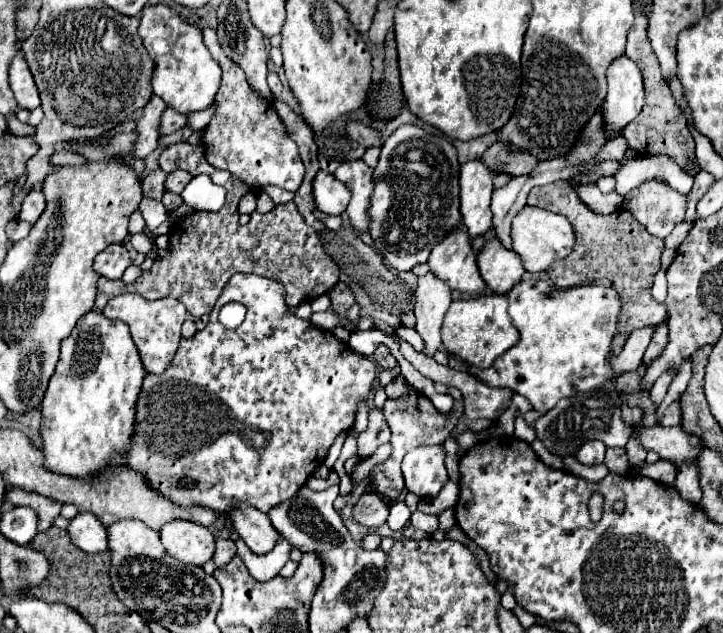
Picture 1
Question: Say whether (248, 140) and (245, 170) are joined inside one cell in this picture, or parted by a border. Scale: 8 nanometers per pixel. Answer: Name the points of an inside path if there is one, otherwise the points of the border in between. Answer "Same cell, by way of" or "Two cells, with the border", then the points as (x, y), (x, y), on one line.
Same cell, by way of (246, 155)

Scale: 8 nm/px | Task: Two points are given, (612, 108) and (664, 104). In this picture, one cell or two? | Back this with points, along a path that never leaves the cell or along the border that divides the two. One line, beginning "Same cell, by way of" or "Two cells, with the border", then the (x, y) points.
Two cells, with the border (623, 135), (628, 124), (631, 124), (632, 120), (635, 120), (636, 116), (642, 111), (645, 102), (644, 85), (640, 69), (625, 55)

